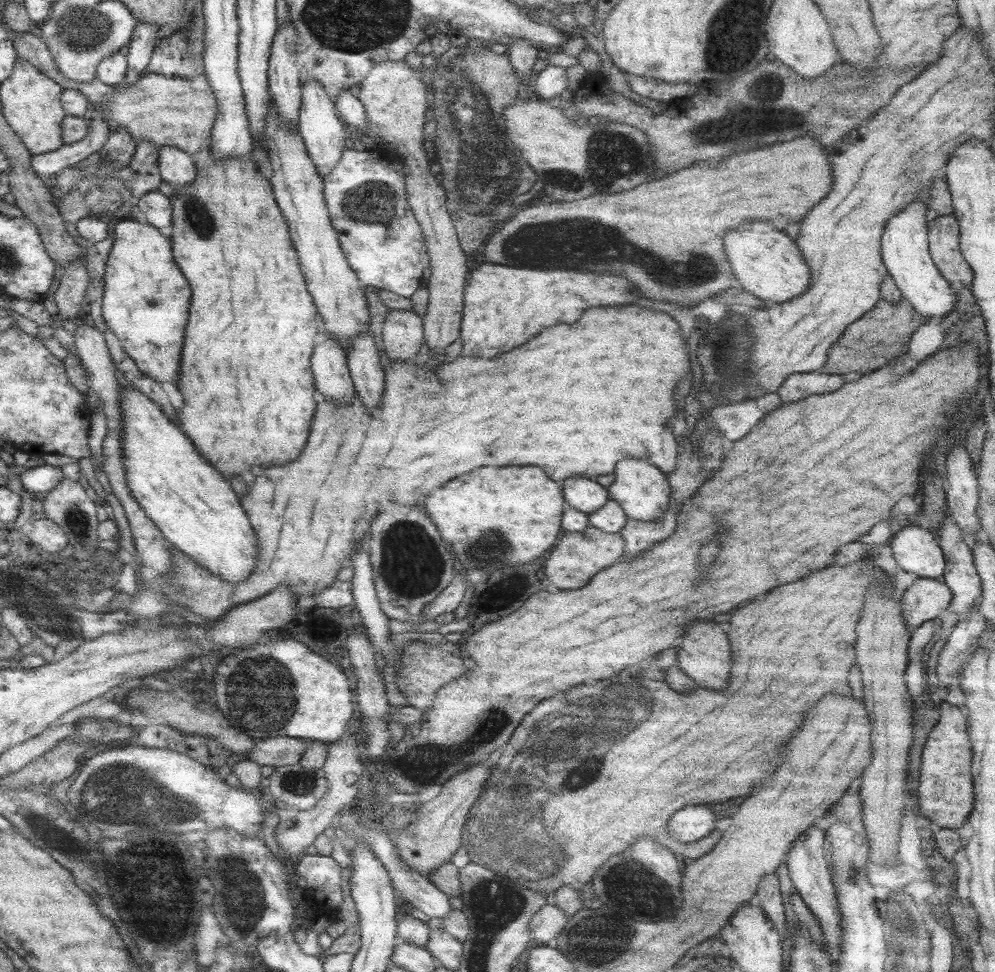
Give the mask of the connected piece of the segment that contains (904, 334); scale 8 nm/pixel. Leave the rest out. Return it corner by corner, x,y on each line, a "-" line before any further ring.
879,300
873,310
863,314
859,320
851,322
843,330
841,338
829,348
827,362
825,362
825,366
829,370
827,374
841,374
841,372
845,372
845,374
849,374
849,372
871,374
871,372
879,370
881,366
891,364
897,356
903,356
907,352
911,334
923,324
927,324
927,320
921,318
909,306
907,300
899,300
897,304
889,304
889,302

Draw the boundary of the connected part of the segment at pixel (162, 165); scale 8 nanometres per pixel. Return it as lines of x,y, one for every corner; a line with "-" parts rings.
159,148
157,166
159,166
159,174
163,182
167,182
173,190
187,188
197,174
193,156
177,148

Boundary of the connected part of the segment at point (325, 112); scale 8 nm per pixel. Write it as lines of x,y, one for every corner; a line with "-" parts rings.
307,80
305,84
301,84
301,108
299,108
299,120
297,120
297,134
303,142
303,148
307,150
309,160
315,166
315,172
319,172
321,178
327,176
327,172
333,170
333,166
339,162
341,152
345,152
345,128
339,122
335,104
327,98
325,90
321,88
319,82
315,80

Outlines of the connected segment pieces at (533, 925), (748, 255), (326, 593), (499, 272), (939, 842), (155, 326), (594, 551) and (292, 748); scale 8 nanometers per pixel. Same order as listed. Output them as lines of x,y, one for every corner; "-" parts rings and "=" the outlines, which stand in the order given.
543,906
529,918
529,932
531,932
531,944
551,946
555,948
555,938
561,934
563,926
569,922
569,916
557,906
=
751,222
733,228
723,238
723,248
727,262
737,282
741,284
741,290
753,294
759,300
783,304
801,296
811,284
809,266
799,254
797,244
789,236
779,234
779,230
767,226
765,222
=
341,568
335,582
331,582
331,586
323,588
323,592
315,592
313,594
313,602
317,608
343,608
353,604
351,600
351,576
353,576
353,568
=
481,264
471,272
463,290
461,348
479,358
495,358
515,346
521,346
539,330
553,324
571,324
589,306
629,304
639,298
629,292
623,278
609,274
585,274
571,270
527,270
499,264
=
947,702
939,704
939,718
933,730
927,736
927,742
921,750
921,768
919,768
919,786
917,786
917,808
919,816
925,816
931,824
935,824
937,832
933,832
935,846
945,860
951,860
953,854
961,848
957,828
969,818
973,810
973,776
971,762
973,750
967,732
967,714
957,706
=
133,218
111,220
113,244
105,262
101,314
123,352
155,382
177,384
177,362
187,320
189,288
171,256
171,238
=
585,528
575,534
563,532
561,538
555,542
555,548
549,552
543,570
549,584
553,584
559,592
577,590
583,588
601,570
607,570
609,566
617,564
621,556
623,556
623,538
619,534
607,534
603,530
=
267,738
267,740
257,740
255,746
249,750
247,758
253,760
259,766
293,766
299,762
307,748
307,742
295,740
295,738

